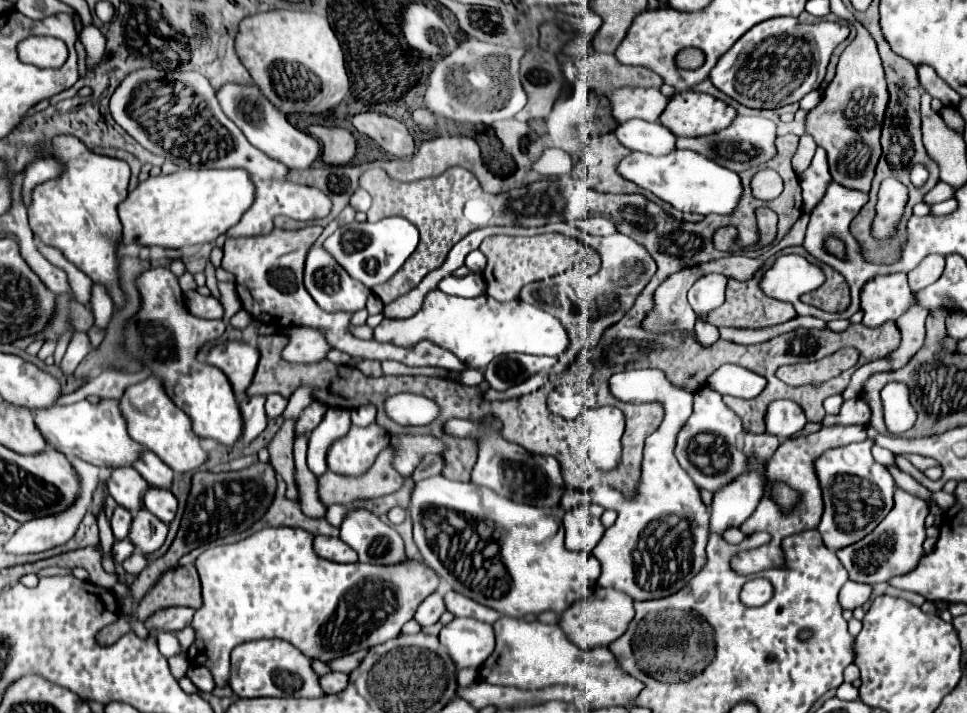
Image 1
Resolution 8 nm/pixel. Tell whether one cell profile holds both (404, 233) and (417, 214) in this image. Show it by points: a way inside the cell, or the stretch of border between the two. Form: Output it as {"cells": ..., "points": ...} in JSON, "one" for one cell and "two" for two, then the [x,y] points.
{"cells":"two","points":[[380,221],[384,218],[399,216],[412,222],[418,229],[418,247],[406,261]]}

